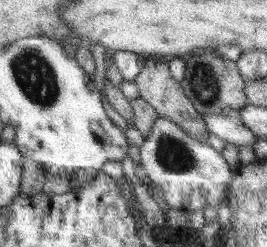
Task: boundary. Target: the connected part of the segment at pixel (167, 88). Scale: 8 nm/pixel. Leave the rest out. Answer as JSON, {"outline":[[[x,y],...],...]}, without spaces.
{"outline":[[[143,59],[141,71],[135,77],[134,82],[138,87],[139,97],[144,99],[149,105],[152,105],[159,116],[177,122],[195,139],[199,141],[207,140],[209,131],[201,114],[194,108],[194,105],[184,94],[180,83],[171,76],[167,62],[155,62],[154,60]]]}

